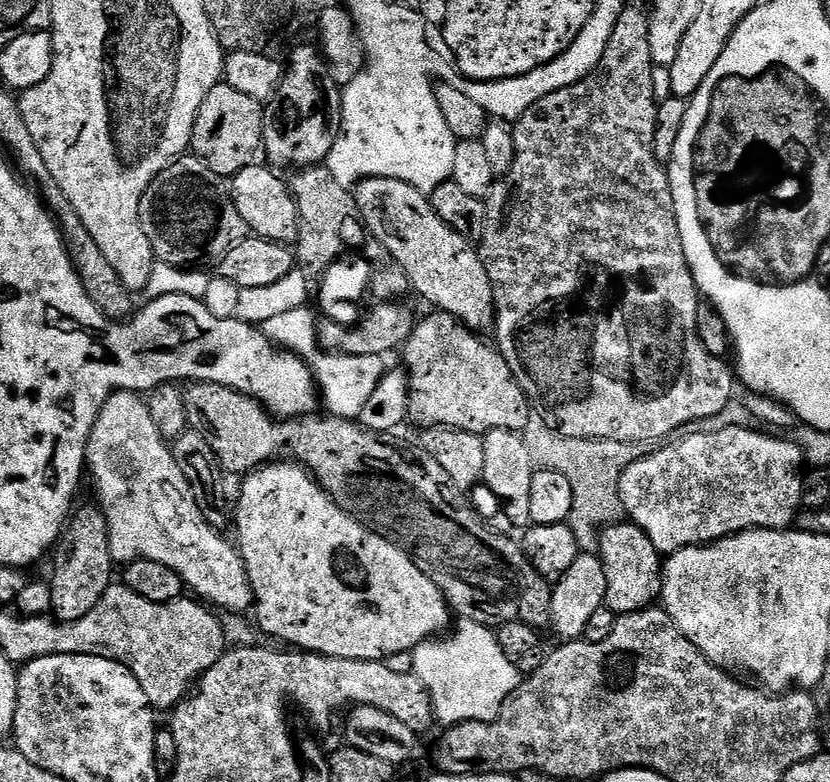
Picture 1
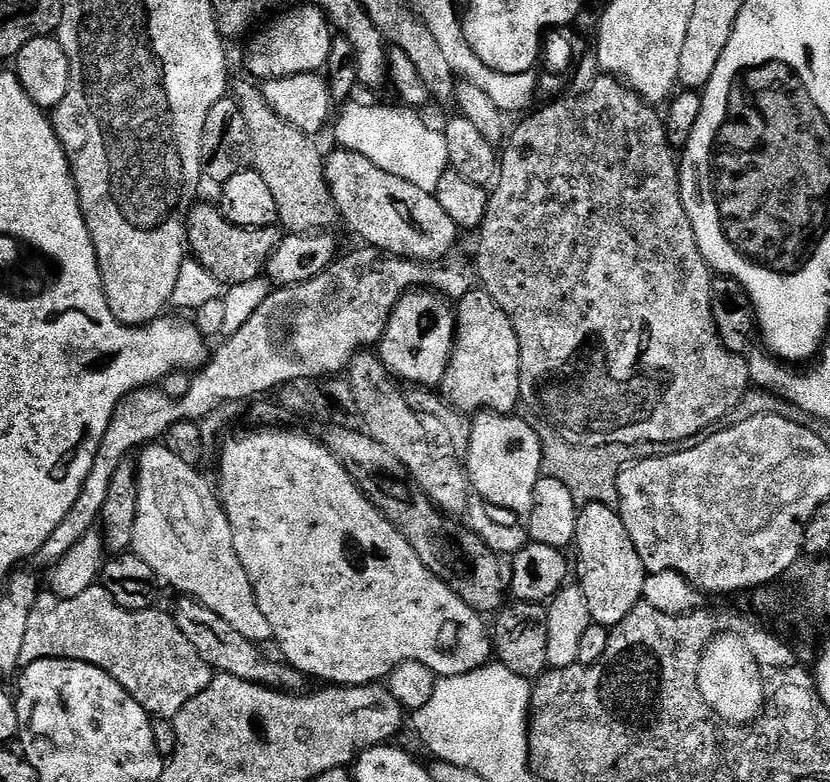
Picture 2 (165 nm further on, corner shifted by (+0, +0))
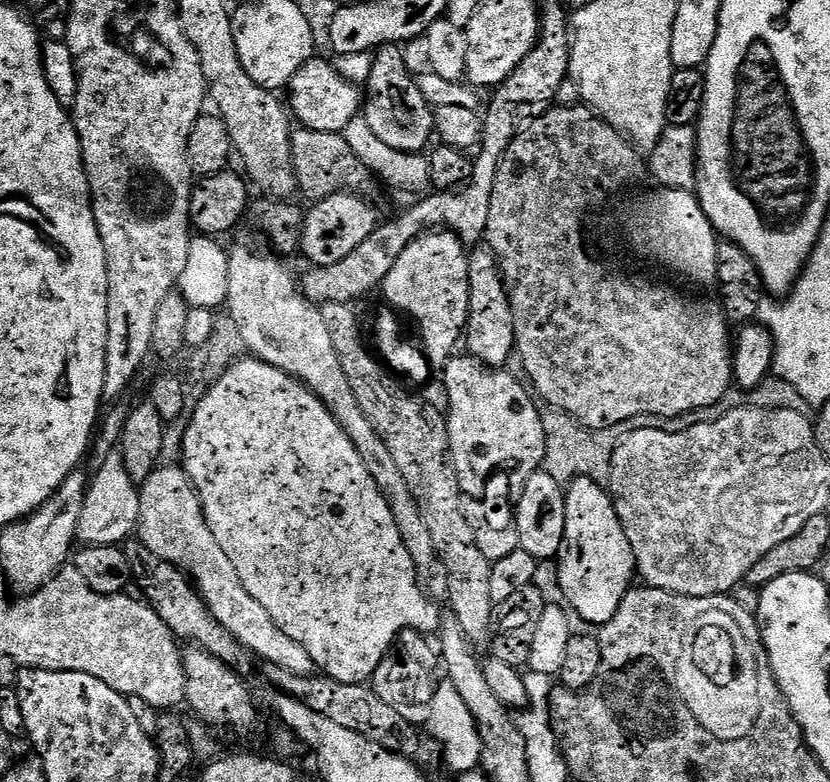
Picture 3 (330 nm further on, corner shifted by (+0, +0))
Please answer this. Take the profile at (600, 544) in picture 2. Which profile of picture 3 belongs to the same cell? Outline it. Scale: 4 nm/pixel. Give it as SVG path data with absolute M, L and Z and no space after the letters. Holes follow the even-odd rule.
M579 476L573 484L567 485L564 501L566 502L566 530L564 546L559 557L560 587L564 589L564 599L575 615L586 622L602 626L610 622L618 614L628 589L633 587L637 579L634 550L630 550L630 538L626 538L626 530L622 530L622 522L614 510L614 502L609 489L588 476Z

